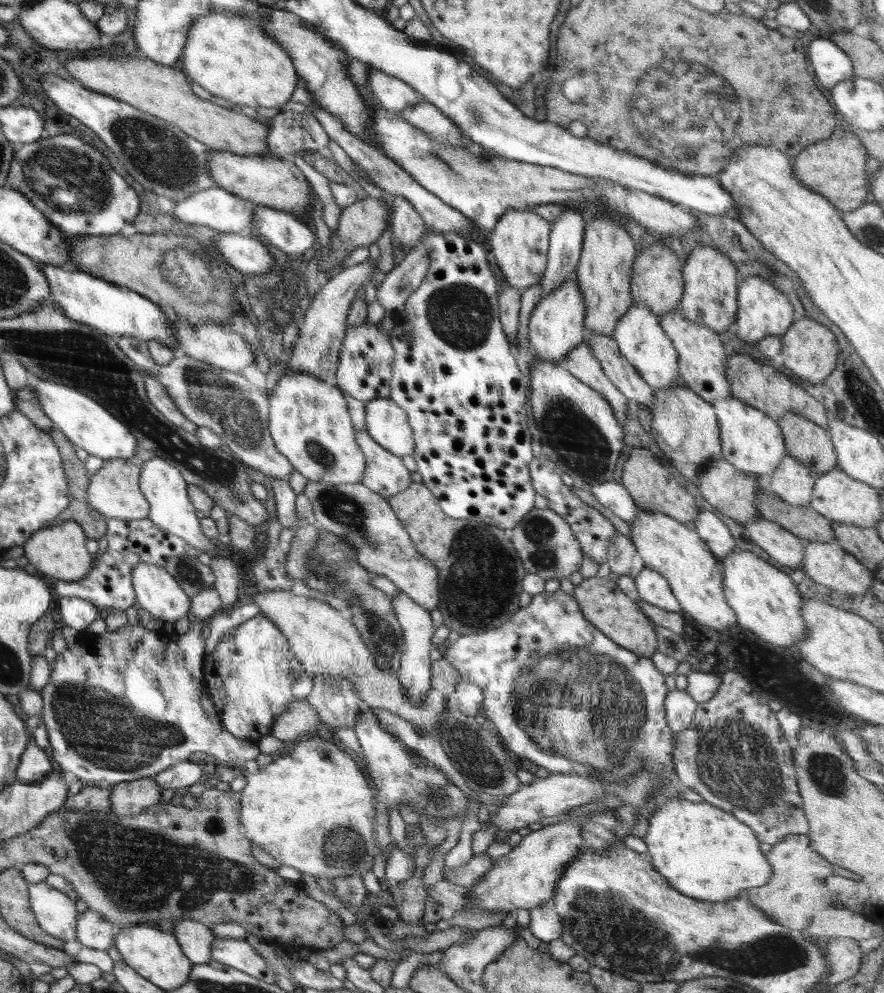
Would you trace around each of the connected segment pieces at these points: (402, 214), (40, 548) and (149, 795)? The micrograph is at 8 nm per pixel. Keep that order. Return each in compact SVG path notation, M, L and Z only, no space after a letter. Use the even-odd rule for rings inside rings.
M392 197L394 202L391 209L392 234L394 240L405 252L417 246L421 238L429 230L423 223L422 217L414 210L404 197Z
M64 521L48 528L45 527L44 530L38 530L23 545L24 556L40 575L48 578L60 578L60 580L81 580L91 573L90 566L92 566L92 558L86 552L86 535L82 529L83 527L77 522Z
M153 777L121 782L110 787L110 809L120 816L134 816L149 806L154 806L161 799L164 790Z

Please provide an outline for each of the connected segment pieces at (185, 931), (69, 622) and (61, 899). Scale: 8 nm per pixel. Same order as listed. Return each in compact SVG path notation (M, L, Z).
M198 921L174 922L174 934L183 953L194 965L208 964L211 960L212 941L216 939L211 928Z
M60 598L61 626L70 627L79 631L88 631L97 618L103 614L103 610L96 607L92 602L82 598Z
M45 881L29 885L31 909L39 925L65 944L76 942L76 920L79 920L79 912L76 912L70 898L50 888Z

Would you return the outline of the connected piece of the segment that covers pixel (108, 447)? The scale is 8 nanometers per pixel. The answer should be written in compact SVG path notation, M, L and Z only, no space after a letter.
M32 377L28 386L32 387L43 411L53 422L79 448L83 448L92 456L100 459L131 458L138 450L138 438L120 418L116 417L105 407L100 406L89 395L75 387L64 383L54 382L52 379Z

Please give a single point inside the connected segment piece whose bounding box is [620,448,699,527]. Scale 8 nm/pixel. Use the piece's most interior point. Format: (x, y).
(652, 486)

